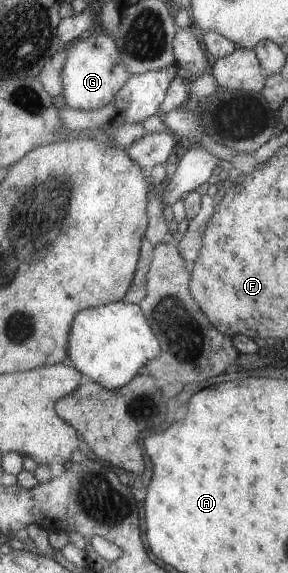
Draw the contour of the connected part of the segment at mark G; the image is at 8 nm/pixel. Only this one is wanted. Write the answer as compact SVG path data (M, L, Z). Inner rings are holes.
M98 29L79 38L71 46L62 75L64 80L63 97L67 107L79 110L95 110L104 107L113 100L115 93L130 78L114 40Z

